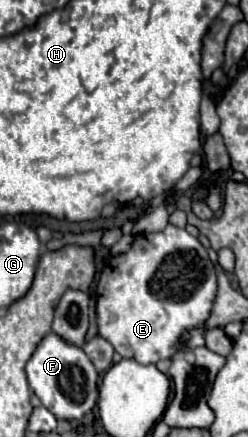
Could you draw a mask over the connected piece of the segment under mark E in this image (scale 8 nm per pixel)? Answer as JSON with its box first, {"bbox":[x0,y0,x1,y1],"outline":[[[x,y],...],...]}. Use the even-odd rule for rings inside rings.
{"bbox":[97,224,217,364],"outline":[[[169,224],[165,230],[153,232],[153,256],[151,242],[141,234],[135,236],[129,252],[113,256],[103,268],[97,284],[99,336],[109,340],[115,352],[119,352],[123,358],[133,358],[139,364],[155,364],[159,360],[171,358],[179,350],[175,348],[175,344],[183,330],[191,330],[191,340],[187,342],[189,348],[203,346],[201,322],[205,322],[205,318],[209,316],[215,296],[217,296],[217,272],[207,256],[207,250],[185,228]]]}

